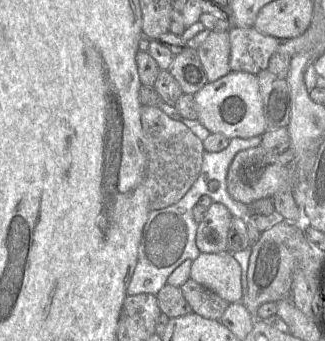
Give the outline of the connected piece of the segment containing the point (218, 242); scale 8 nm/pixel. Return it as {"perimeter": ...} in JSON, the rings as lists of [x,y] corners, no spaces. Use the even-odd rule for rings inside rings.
{"perimeter":[[[211,203],[196,232],[196,246],[201,253],[227,251],[227,235],[232,218],[225,205]]]}

